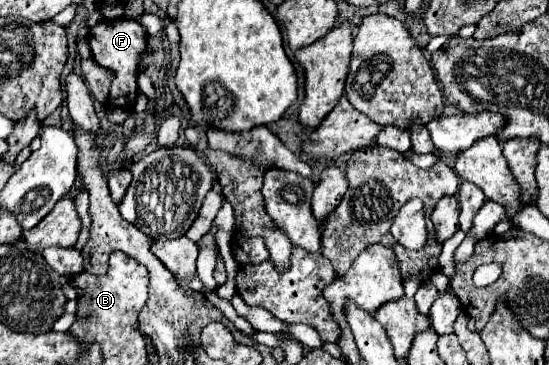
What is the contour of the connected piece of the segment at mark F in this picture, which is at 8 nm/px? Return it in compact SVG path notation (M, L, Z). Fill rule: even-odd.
M107 19L101 25L93 27L89 33L89 45L93 59L113 71L111 91L109 91L109 105L111 107L125 107L131 109L137 97L137 73L143 53L147 51L147 31L135 19Z

